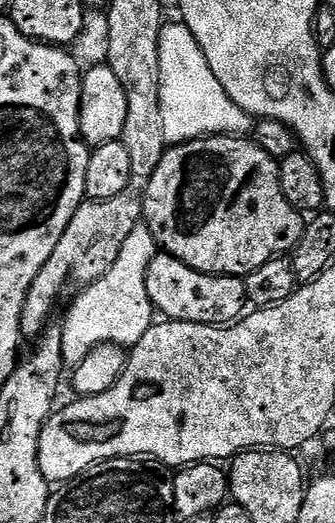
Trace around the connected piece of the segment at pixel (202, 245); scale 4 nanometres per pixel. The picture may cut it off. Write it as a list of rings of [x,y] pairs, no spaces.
[[[242,135],[199,137],[183,145],[169,146],[146,184],[142,216],[161,252],[170,253],[201,273],[243,279],[273,257],[293,251],[304,228],[303,214],[294,209],[292,203],[284,199],[284,191],[280,191],[278,162],[268,151]]]

